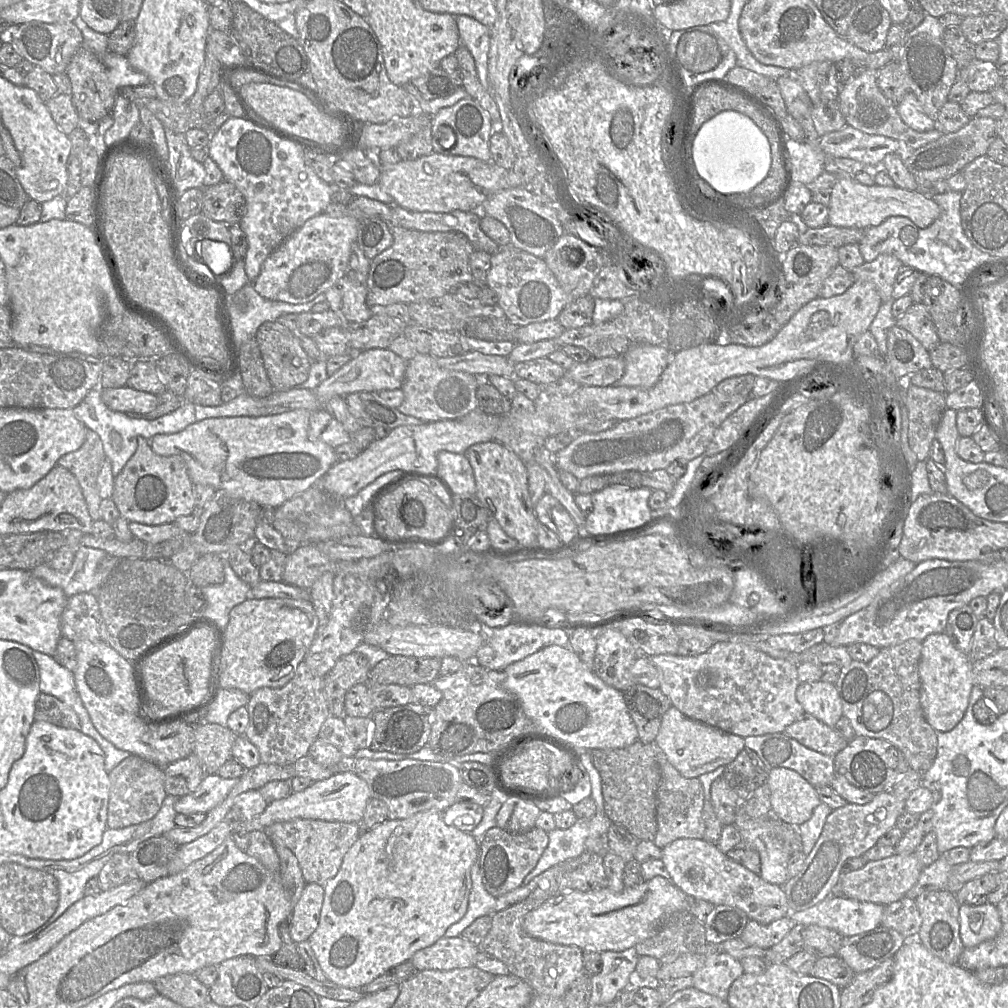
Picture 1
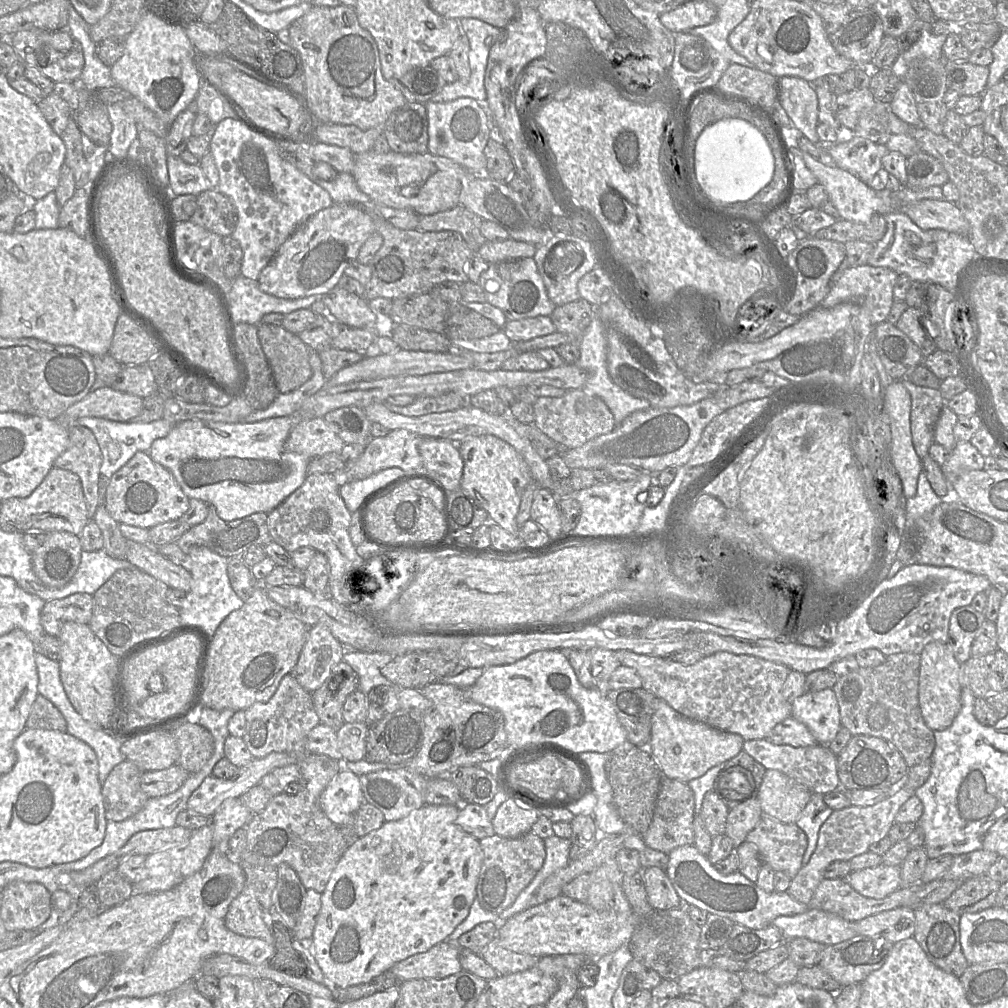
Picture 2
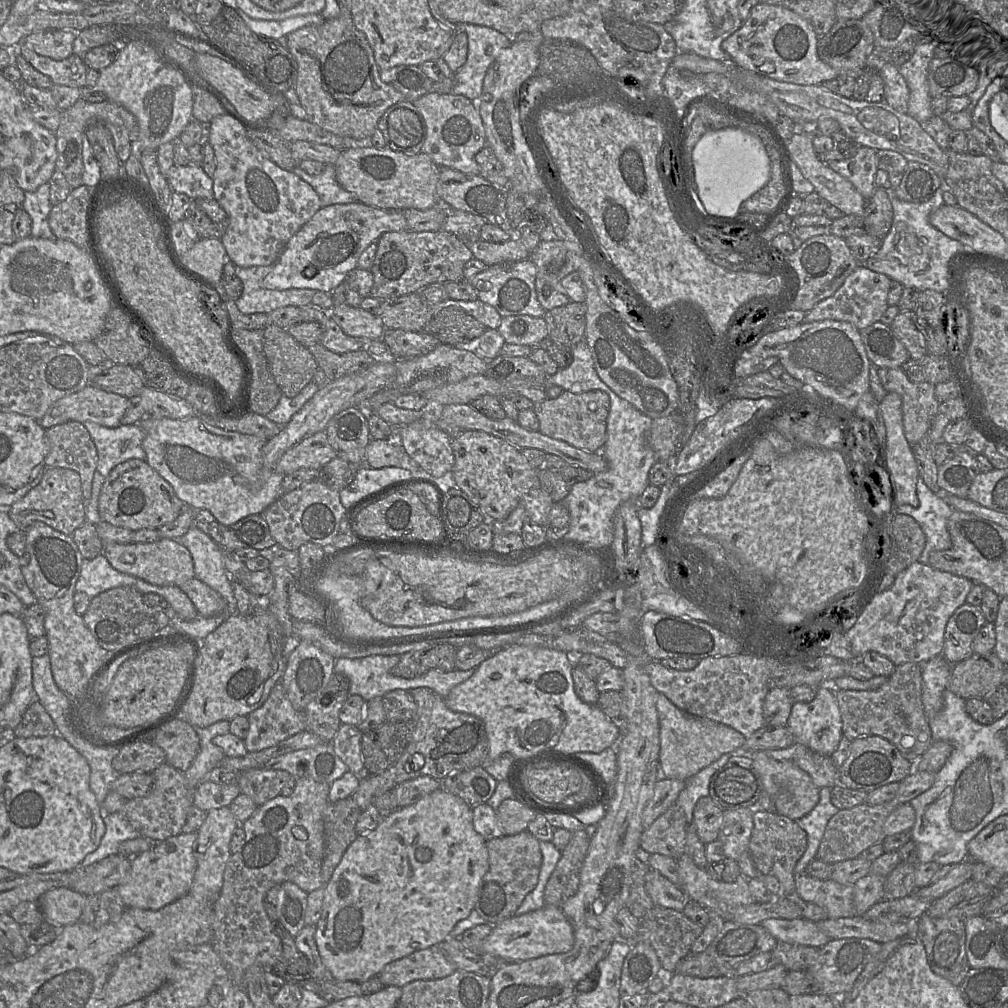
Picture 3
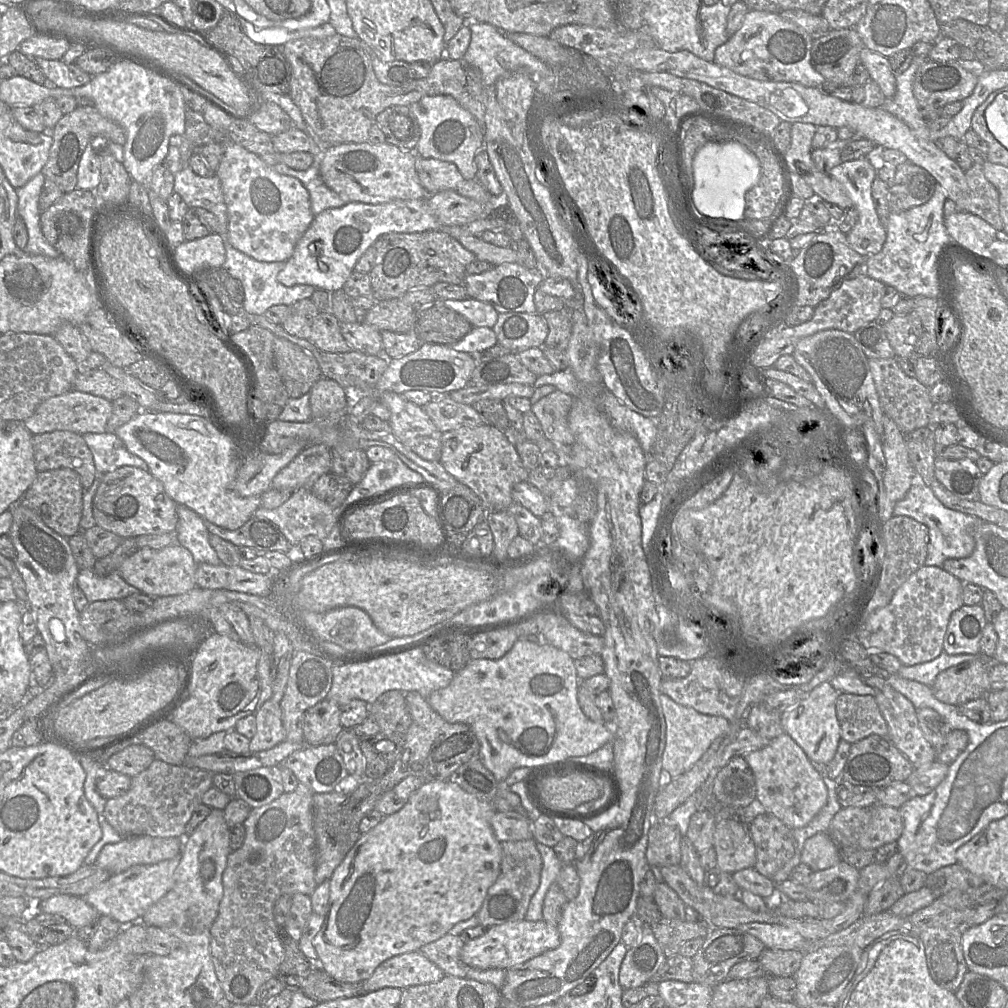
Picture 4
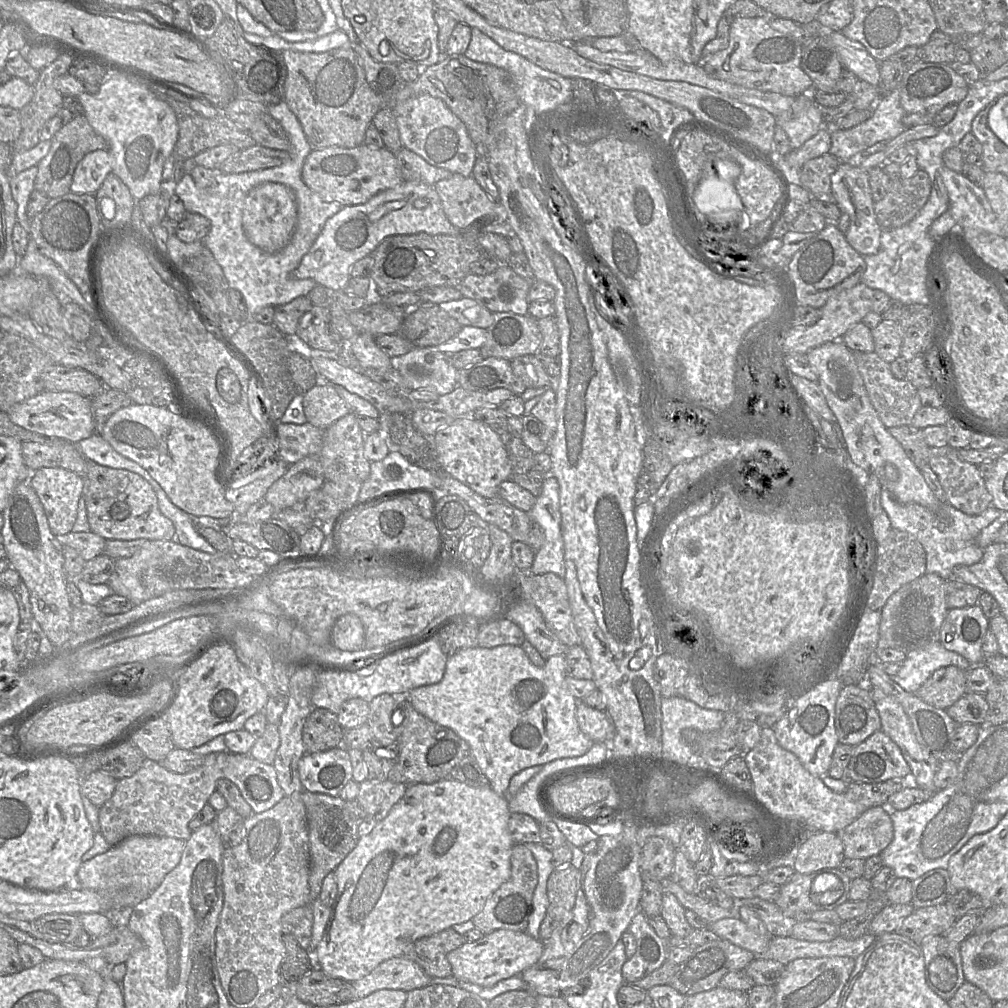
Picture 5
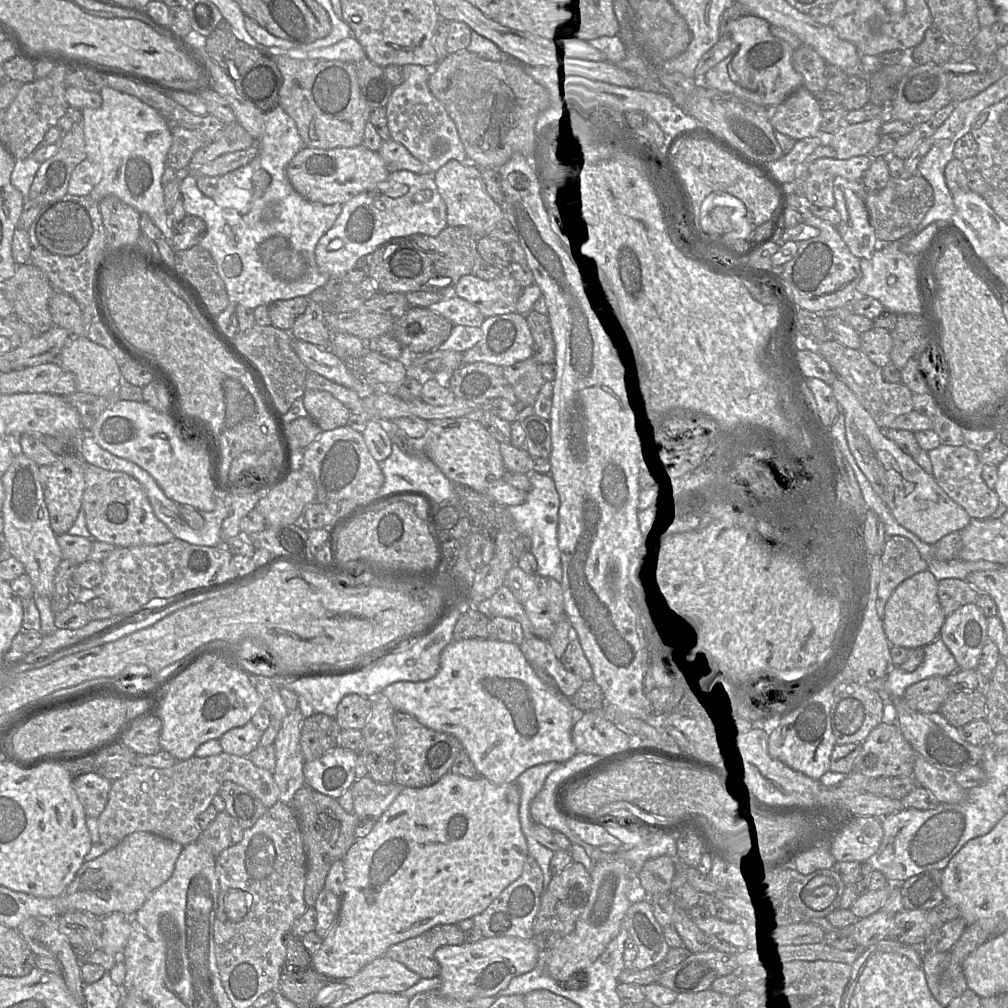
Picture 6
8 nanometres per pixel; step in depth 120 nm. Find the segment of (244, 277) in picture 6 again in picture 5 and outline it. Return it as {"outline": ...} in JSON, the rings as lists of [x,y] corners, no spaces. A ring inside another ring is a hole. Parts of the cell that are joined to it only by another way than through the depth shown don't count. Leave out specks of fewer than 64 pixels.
{"outline":[[[285,101],[269,105],[268,114],[280,123],[288,136],[290,158],[286,163],[243,173],[221,173],[212,185],[206,188],[197,187],[191,174],[185,174],[174,188],[174,194],[182,200],[187,212],[198,213],[210,221],[211,229],[201,241],[222,268],[229,288],[238,290],[244,297],[249,315],[257,314],[266,306],[276,307],[287,304],[299,296],[307,296],[317,285],[312,279],[294,278],[293,271],[310,250],[326,221],[342,208],[338,202],[322,200],[303,182],[303,163],[312,149],[299,120]],[[267,182],[288,186],[294,192],[297,204],[297,223],[292,237],[284,248],[275,253],[267,253],[253,245],[247,239],[242,227],[242,211],[246,195],[254,187]]]}

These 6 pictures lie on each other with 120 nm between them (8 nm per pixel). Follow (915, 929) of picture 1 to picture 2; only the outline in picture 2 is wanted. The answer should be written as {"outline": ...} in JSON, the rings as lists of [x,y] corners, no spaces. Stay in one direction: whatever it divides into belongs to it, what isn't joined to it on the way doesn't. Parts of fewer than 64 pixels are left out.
{"outline":[[[901,906],[853,922],[857,935],[882,937],[893,944],[913,937],[916,928],[914,910]]]}

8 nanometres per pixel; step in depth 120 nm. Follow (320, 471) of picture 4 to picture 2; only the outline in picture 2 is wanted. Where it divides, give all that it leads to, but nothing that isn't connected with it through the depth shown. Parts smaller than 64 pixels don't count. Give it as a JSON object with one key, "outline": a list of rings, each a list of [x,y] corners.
{"outline":[[[322,417],[297,419],[284,449],[313,459],[328,453],[340,453],[344,445],[343,440]]]}

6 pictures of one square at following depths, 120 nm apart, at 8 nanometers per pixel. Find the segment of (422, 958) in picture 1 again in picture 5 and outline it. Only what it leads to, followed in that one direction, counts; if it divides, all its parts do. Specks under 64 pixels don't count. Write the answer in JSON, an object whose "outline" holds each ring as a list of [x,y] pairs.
{"outline":[[[397,956],[378,965],[370,974],[349,982],[338,993],[341,1003],[364,998],[381,989],[403,990],[406,993],[430,985],[432,978],[413,960]]]}

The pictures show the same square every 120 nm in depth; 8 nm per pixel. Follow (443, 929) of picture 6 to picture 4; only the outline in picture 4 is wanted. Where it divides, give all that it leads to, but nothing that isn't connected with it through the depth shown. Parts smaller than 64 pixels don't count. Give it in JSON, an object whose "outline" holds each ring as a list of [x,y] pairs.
{"outline":[[[448,933],[440,939],[422,946],[419,951],[446,975],[465,978],[471,967],[460,958],[464,944],[460,935]]]}

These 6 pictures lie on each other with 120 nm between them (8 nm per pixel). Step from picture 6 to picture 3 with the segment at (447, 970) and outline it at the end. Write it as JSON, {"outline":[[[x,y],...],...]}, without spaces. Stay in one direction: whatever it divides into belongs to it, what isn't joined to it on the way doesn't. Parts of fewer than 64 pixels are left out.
{"outline":[[[545,905],[492,926],[492,932],[482,943],[482,953],[500,957],[507,962],[523,962],[544,955],[566,953],[574,946],[573,927],[561,906]]]}

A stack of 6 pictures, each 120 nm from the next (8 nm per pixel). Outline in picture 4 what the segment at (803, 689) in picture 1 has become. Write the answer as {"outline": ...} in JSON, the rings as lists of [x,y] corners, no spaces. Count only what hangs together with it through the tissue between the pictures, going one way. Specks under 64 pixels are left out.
{"outline":[[[823,682],[814,688],[806,699],[788,707],[781,714],[784,732],[804,750],[811,762],[828,764],[836,754],[841,740],[841,727],[836,713],[838,695],[839,692],[830,682]]]}

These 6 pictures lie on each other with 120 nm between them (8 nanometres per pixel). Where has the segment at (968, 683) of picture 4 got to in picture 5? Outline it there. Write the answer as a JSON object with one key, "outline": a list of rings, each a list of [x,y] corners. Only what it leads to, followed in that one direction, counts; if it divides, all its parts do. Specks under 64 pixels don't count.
{"outline":[[[947,666],[936,670],[915,694],[927,704],[946,710],[966,693],[965,671]]]}

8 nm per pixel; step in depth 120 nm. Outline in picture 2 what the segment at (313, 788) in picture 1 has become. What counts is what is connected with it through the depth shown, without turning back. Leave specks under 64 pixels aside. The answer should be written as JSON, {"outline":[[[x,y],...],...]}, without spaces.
{"outline":[[[343,768],[320,795],[320,807],[336,825],[355,824],[356,813],[364,802],[359,776]]]}

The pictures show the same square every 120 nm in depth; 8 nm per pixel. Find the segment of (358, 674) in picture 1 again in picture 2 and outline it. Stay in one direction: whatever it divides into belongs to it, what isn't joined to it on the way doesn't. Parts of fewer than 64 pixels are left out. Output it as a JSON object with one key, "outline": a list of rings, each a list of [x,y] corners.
{"outline":[[[346,662],[334,666],[323,684],[312,694],[312,701],[320,723],[336,732],[343,726],[343,705],[347,697],[358,689],[359,677]]]}

